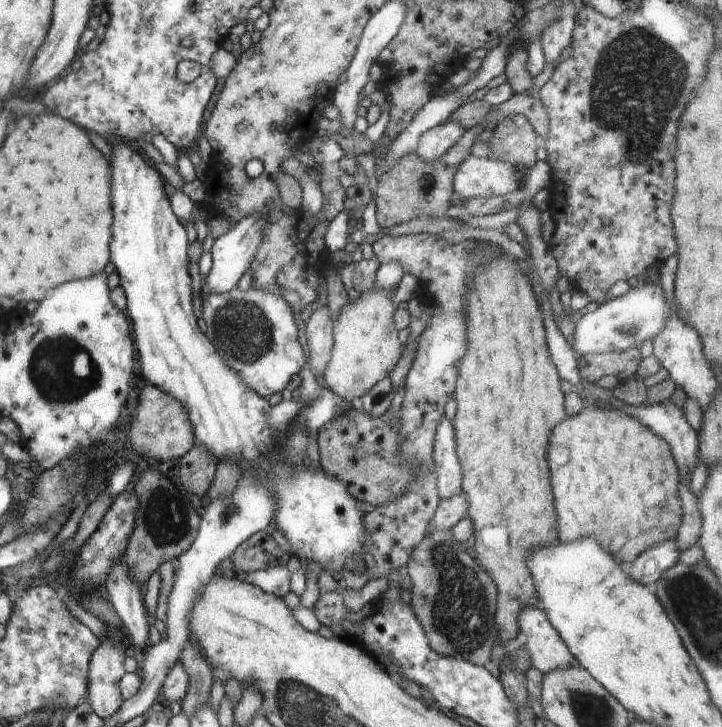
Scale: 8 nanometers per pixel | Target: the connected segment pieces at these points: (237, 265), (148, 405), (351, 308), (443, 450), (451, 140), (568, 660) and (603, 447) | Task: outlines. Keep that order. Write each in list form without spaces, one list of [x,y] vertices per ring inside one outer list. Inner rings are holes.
[[[256,214],[244,216],[238,224],[234,224],[228,232],[217,238],[211,250],[212,267],[209,274],[203,278],[200,296],[228,294],[230,290],[234,290],[240,278],[249,270],[260,242],[262,242],[262,230],[260,230],[260,216]]]
[[[144,383],[138,397],[137,414],[134,416],[128,432],[131,448],[138,455],[153,463],[169,461],[171,458],[181,459],[194,447],[194,428],[190,426],[190,420],[186,416],[186,410],[178,400],[162,392],[150,384]]]
[[[386,290],[361,292],[360,298],[349,302],[340,310],[333,322],[333,349],[324,370],[324,382],[336,396],[359,404],[374,384],[386,378],[401,356],[403,346],[398,341],[398,329],[394,324],[396,304]]]
[[[442,416],[433,442],[436,486],[441,500],[448,500],[462,492],[461,464],[457,457],[457,444],[453,422]]]
[[[448,119],[420,136],[415,153],[426,162],[434,162],[454,146],[466,134],[466,130],[459,122]]]
[[[524,608],[518,614],[518,628],[536,670],[548,674],[577,664],[542,608]]]
[[[594,406],[583,408],[578,416],[569,416],[554,428],[547,460],[554,510],[558,516],[559,542],[576,542],[578,538],[584,540],[592,536],[618,564],[626,567],[650,546],[677,540],[682,524],[682,504],[678,496],[681,478],[670,445],[624,410]]]

